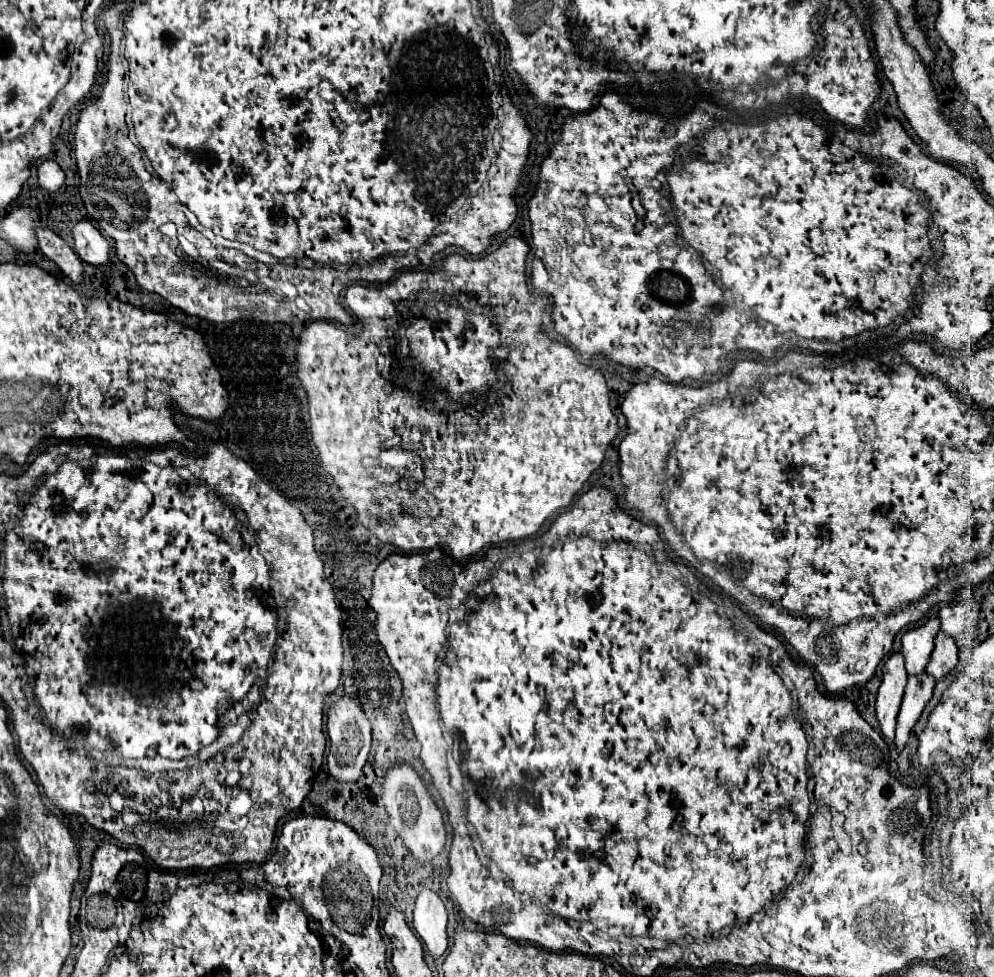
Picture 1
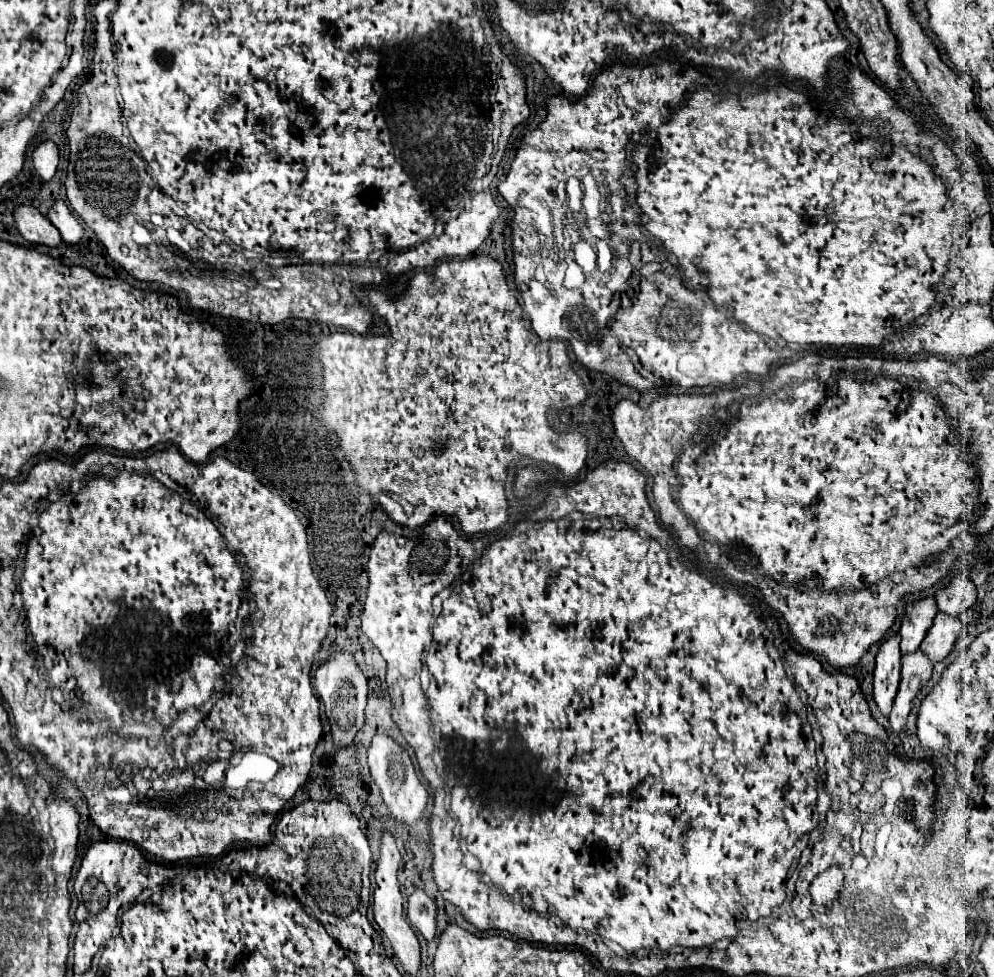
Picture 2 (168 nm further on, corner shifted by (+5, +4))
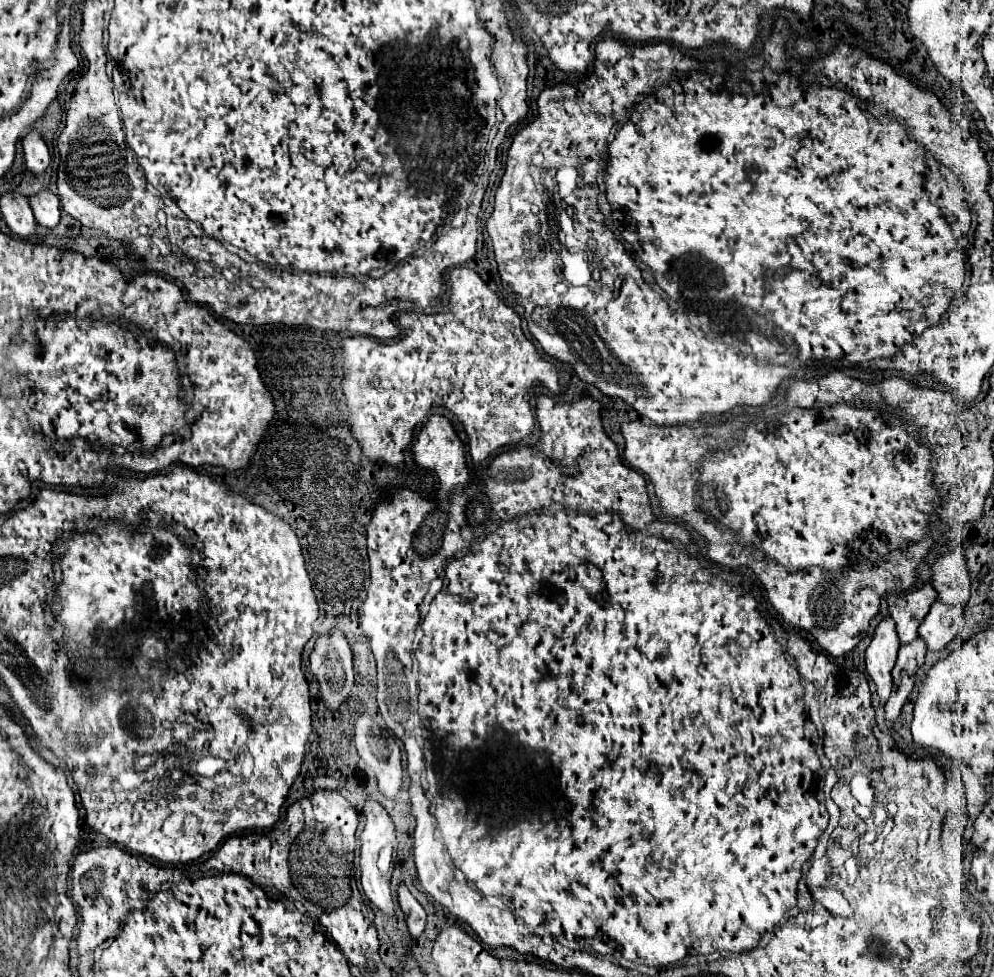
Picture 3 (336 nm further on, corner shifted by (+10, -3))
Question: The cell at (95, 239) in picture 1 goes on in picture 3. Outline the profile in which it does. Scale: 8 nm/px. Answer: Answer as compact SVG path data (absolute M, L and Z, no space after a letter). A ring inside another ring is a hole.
M39 191L35 195L29 197L29 203L31 203L31 209L35 213L35 221L47 229L53 229L57 227L59 223L59 197L51 191Z

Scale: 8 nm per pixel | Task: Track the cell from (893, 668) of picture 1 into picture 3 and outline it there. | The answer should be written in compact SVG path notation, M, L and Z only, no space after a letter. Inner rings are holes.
M885 617L867 647L865 661L867 661L867 673L877 685L877 693L881 703L885 703L891 695L891 669L895 667L897 651L899 651L899 635L895 631L895 621L891 617Z

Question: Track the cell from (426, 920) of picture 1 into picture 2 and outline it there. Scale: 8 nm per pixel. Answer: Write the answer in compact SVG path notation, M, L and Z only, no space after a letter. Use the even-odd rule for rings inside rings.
M420 888L408 898L408 920L428 942L436 938L436 904Z

